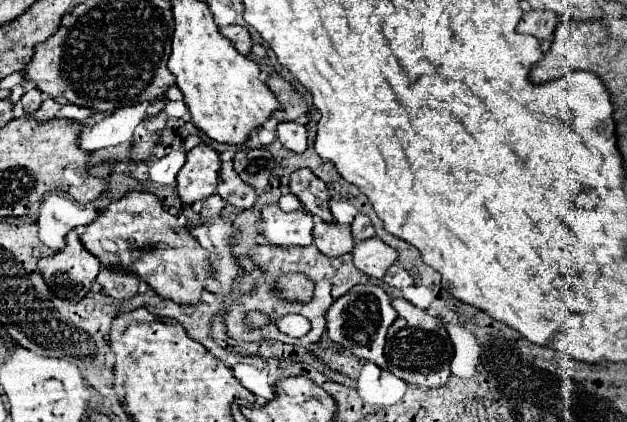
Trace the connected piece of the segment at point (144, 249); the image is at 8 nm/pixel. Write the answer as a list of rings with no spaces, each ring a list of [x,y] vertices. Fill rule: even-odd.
[[[130,191],[120,201],[100,209],[96,221],[84,227],[80,233],[82,245],[100,259],[106,269],[124,269],[146,281],[160,297],[176,303],[194,305],[204,291],[204,279],[210,277],[206,269],[210,265],[210,251],[190,237],[186,227],[178,225],[178,219],[162,209],[162,203],[152,193]]]

